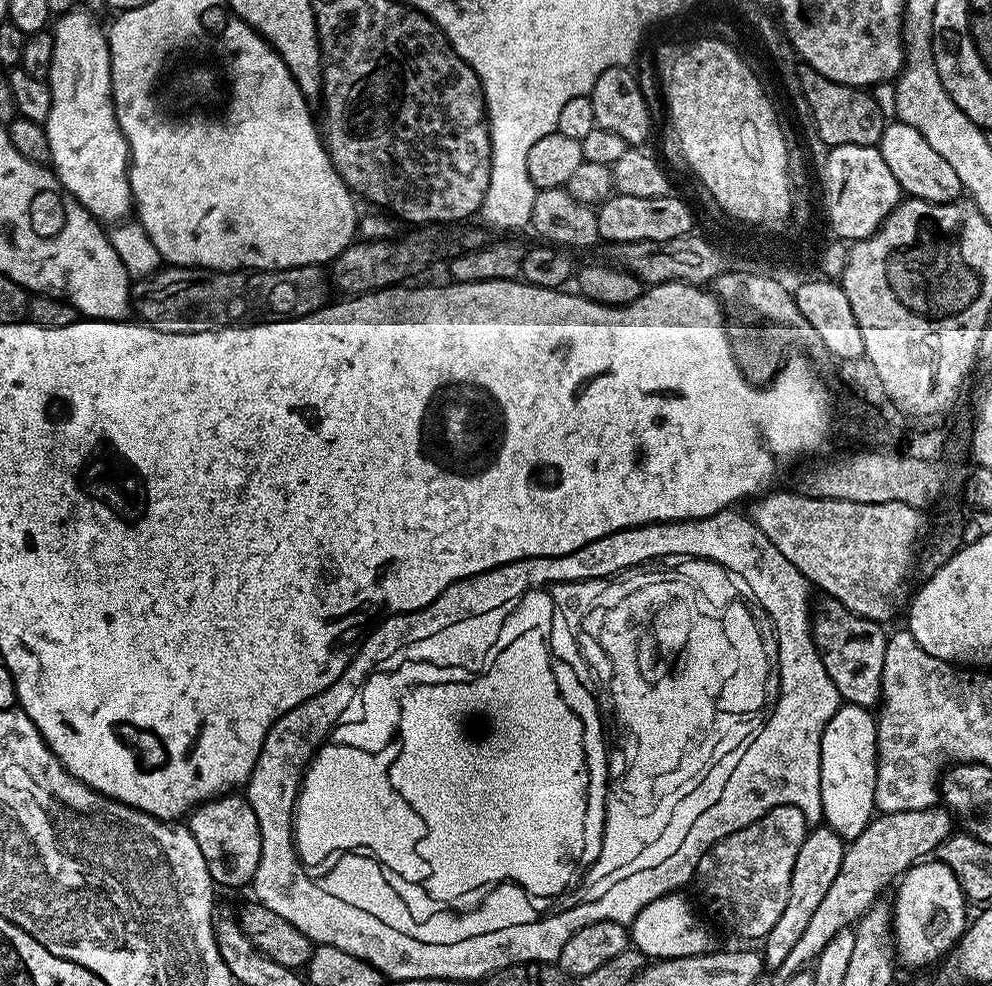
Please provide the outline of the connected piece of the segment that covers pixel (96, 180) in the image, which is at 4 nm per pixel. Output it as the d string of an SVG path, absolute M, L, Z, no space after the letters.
M69 10L59 17L51 29L52 64L48 68L48 85L52 88L52 105L48 115L50 138L50 164L66 191L86 209L95 220L120 222L133 211L132 191L128 181L128 143L118 126L118 118L112 101L112 75L110 74L110 50L105 29L96 25L88 12Z

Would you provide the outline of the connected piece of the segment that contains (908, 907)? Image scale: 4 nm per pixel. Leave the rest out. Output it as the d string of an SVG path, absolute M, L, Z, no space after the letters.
M925 858L899 877L895 892L896 900L891 901L892 934L899 963L909 964L912 968L920 968L923 964L935 965L959 945L970 923L970 904L964 898L958 878L954 878L954 870L938 858Z

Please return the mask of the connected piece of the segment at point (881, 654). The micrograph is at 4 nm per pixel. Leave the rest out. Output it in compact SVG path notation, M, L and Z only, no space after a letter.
M831 598L821 601L817 608L815 605L810 619L812 637L822 666L826 666L826 674L830 674L830 682L834 682L845 705L875 709L881 703L880 683L888 636L880 629L883 627L877 621L855 616L850 610L846 610L846 606L842 606L842 602Z

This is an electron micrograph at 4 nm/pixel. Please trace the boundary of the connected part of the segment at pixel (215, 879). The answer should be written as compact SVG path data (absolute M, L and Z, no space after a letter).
M225 794L205 800L192 809L186 827L198 842L202 858L206 858L206 870L210 870L213 885L225 884L228 888L251 885L262 858L262 830L258 826L258 814L254 814L254 806L250 806L247 795Z

